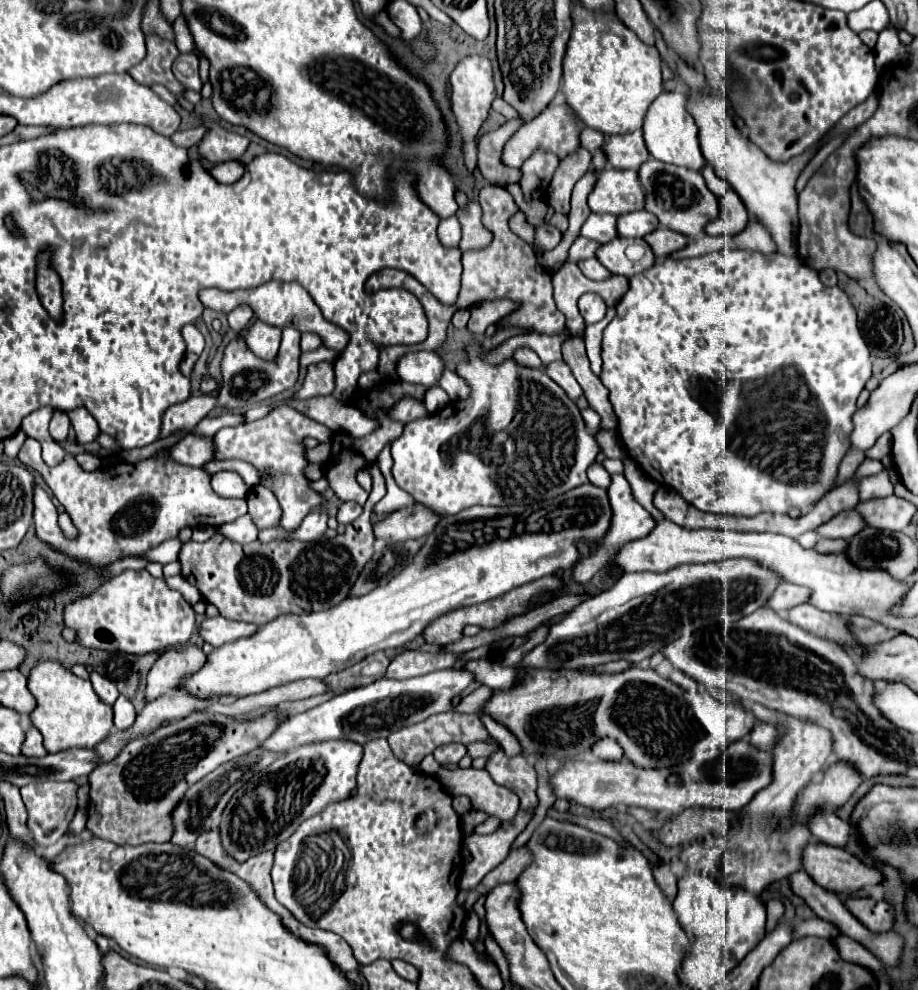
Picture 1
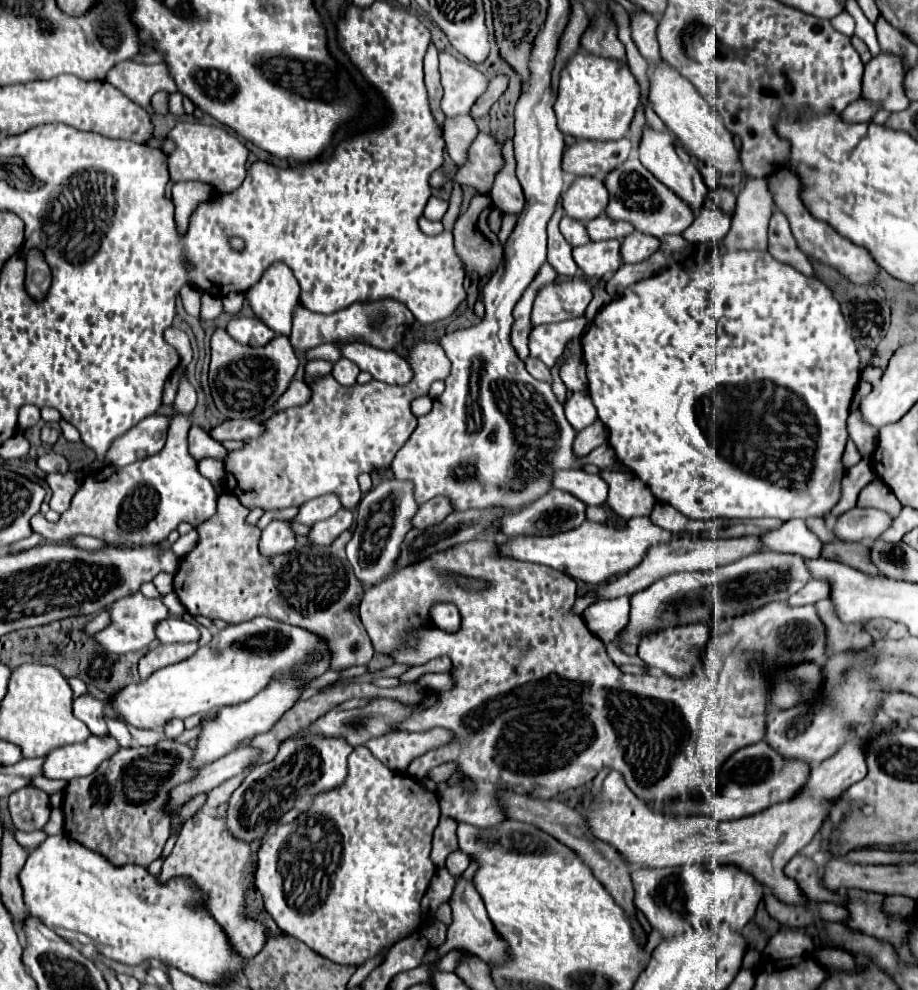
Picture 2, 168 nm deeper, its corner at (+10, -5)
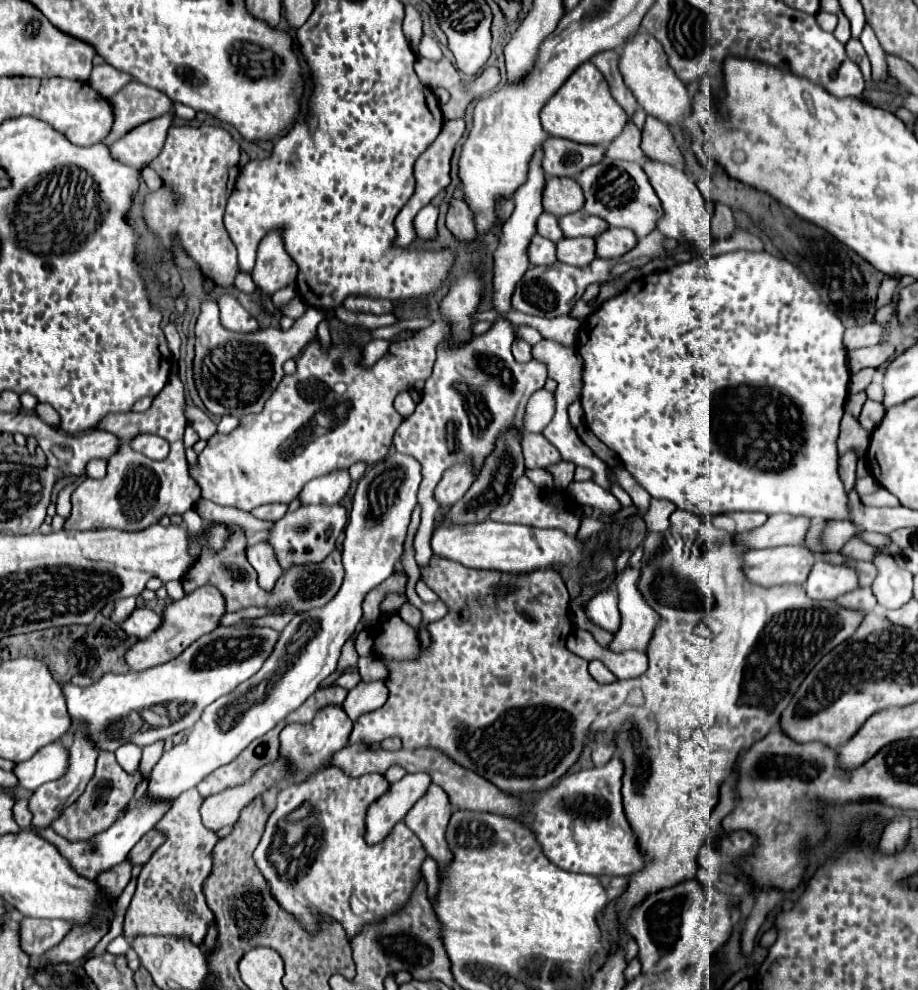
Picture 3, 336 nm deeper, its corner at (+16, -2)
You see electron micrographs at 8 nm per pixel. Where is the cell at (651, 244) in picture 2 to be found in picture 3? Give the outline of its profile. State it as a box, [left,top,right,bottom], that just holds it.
[594,227,636,259]

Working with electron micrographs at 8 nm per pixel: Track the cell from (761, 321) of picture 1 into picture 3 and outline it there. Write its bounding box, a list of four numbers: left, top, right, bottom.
[578,251,850,521]

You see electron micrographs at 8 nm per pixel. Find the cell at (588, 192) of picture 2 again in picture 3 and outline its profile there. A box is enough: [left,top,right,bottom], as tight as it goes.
[542,177,584,217]

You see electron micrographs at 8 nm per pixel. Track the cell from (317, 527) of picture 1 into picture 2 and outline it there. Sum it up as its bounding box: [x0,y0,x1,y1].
[294,494,342,526]

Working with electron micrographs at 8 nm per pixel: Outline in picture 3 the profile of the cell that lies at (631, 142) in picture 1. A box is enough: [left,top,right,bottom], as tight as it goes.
[542,137,604,177]

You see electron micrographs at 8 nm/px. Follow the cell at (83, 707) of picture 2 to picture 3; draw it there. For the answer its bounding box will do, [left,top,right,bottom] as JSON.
[28,729,98,831]

